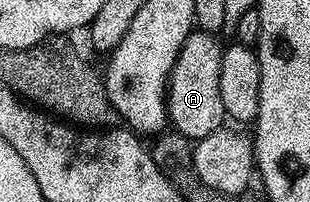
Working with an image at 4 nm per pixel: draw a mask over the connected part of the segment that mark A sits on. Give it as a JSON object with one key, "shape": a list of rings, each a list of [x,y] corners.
{"shape":[[[193,31],[183,43],[177,61],[170,71],[167,92],[168,120],[176,132],[190,139],[200,139],[211,135],[217,129],[222,128],[227,121],[223,98],[219,96],[219,67],[221,66],[223,45],[222,42],[217,42],[217,39],[212,33]]]}

